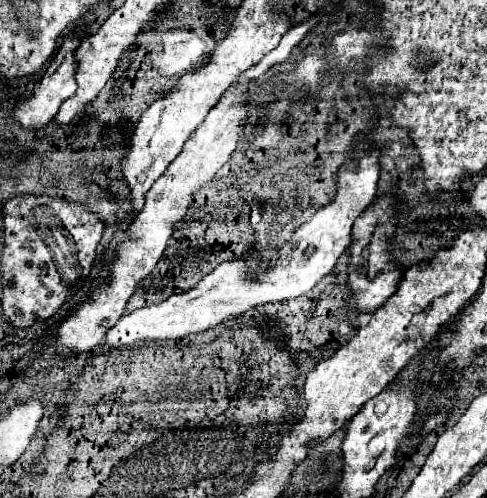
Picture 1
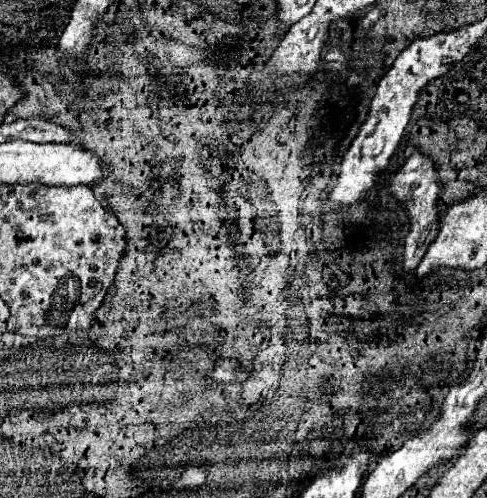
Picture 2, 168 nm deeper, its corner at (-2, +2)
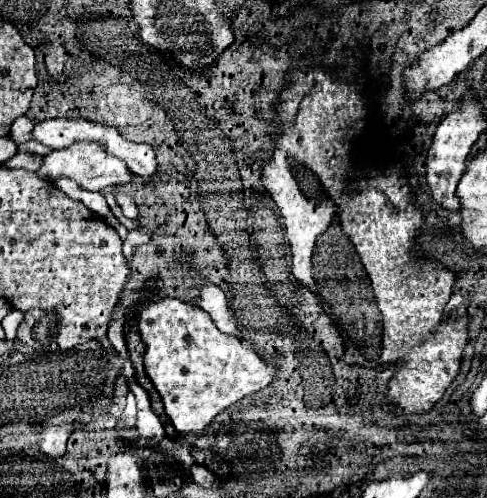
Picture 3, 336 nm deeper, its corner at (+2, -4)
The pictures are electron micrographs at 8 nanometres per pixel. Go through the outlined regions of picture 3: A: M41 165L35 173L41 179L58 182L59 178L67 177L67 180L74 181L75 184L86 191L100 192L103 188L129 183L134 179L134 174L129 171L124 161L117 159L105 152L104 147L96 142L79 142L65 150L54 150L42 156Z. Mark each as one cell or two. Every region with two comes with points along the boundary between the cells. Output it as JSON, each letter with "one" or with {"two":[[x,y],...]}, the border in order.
{"A":"one"}

